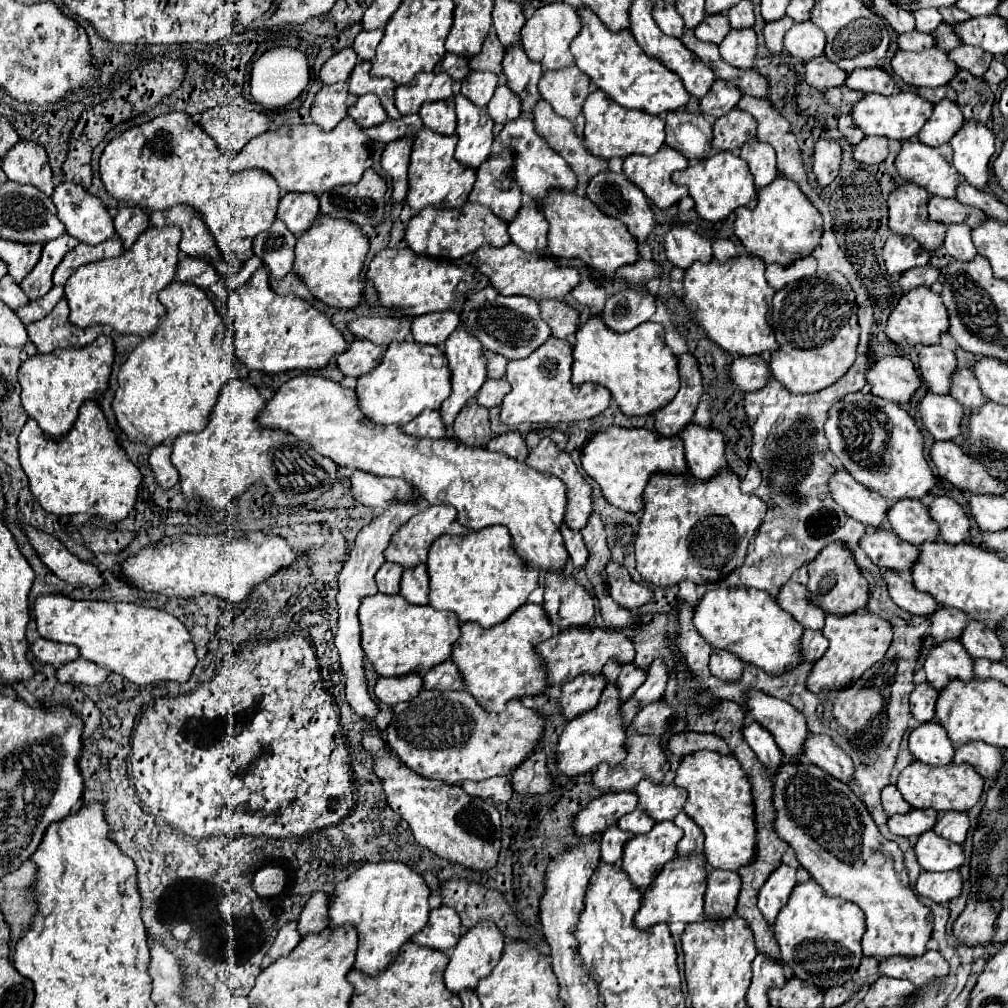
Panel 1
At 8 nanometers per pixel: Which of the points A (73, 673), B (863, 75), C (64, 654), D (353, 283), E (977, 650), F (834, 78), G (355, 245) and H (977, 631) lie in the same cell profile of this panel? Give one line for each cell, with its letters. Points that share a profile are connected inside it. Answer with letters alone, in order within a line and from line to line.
A
B
C
D G
E H
F

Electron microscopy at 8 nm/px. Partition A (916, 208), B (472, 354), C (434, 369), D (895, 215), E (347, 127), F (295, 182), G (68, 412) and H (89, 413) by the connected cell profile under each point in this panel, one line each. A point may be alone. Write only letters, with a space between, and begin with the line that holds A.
A D
B
C
E F
G
H

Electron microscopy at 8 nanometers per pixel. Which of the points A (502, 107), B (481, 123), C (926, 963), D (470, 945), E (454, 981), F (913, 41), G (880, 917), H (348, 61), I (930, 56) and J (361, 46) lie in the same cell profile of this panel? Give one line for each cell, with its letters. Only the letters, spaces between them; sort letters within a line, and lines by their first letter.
A
B
C
D E
F
G
H
I
J

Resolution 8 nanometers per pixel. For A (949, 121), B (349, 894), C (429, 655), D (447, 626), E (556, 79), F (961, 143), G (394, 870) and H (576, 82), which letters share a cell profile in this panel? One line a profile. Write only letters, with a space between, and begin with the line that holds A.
A
B G
C D
E H
F

